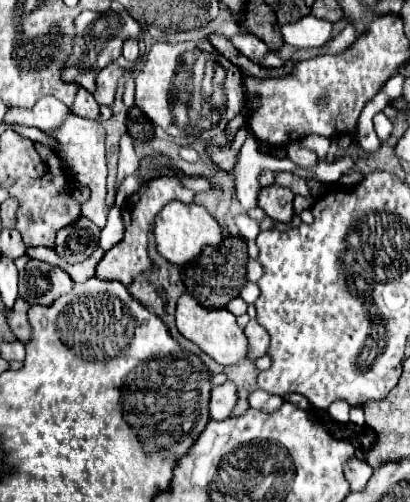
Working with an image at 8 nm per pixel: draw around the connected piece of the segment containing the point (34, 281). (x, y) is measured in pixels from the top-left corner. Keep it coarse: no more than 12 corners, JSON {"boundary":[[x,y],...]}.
{"boundary":[[30,259],[20,273],[20,297],[50,305],[70,293],[64,269]]}

